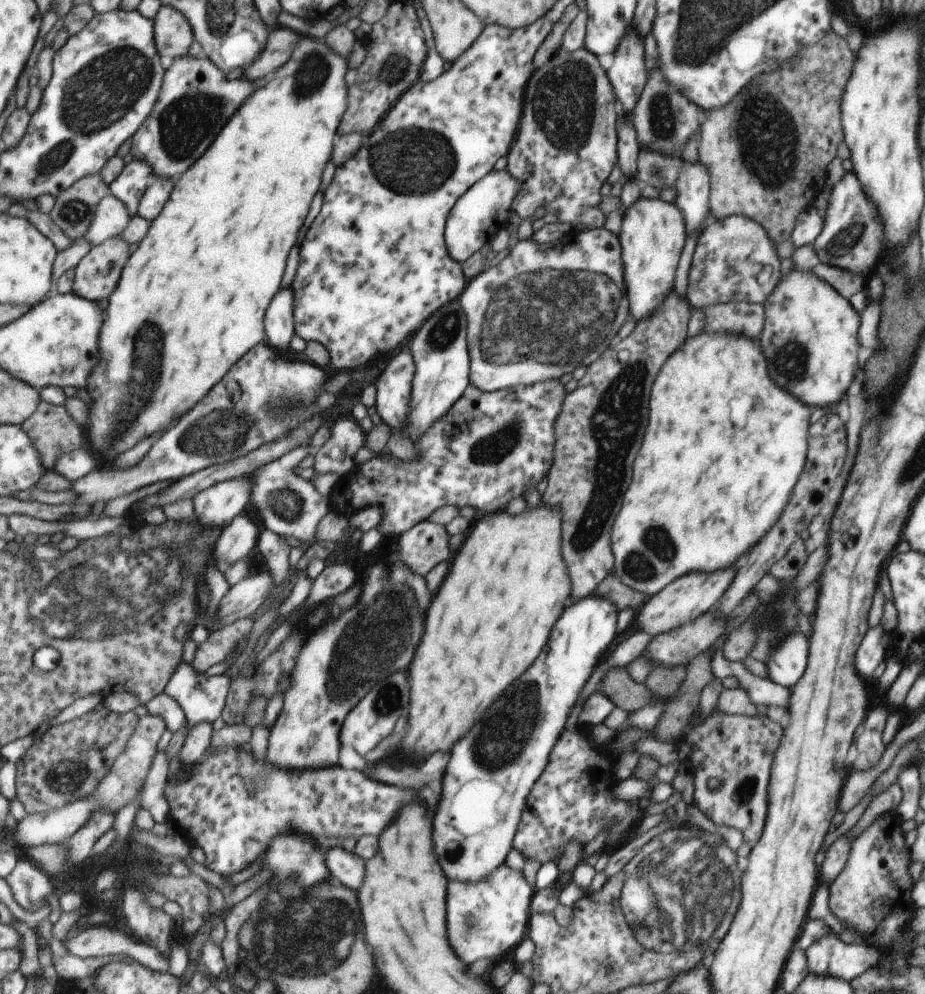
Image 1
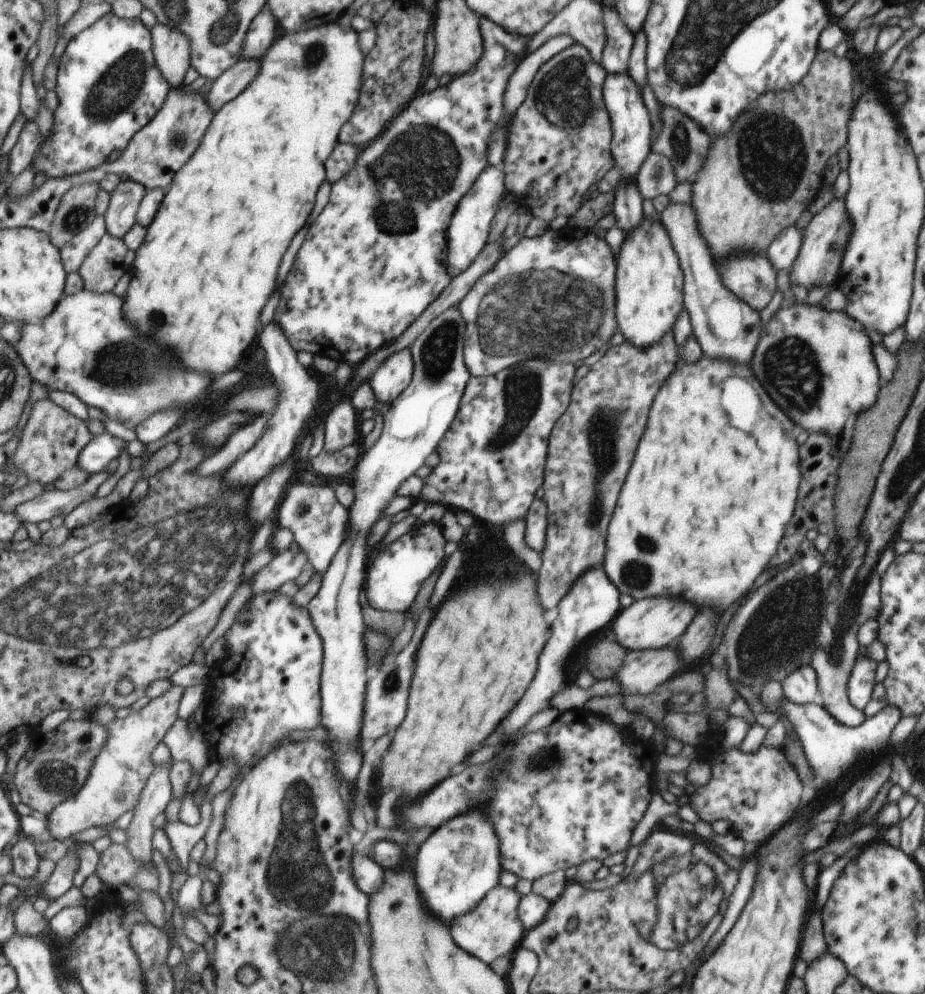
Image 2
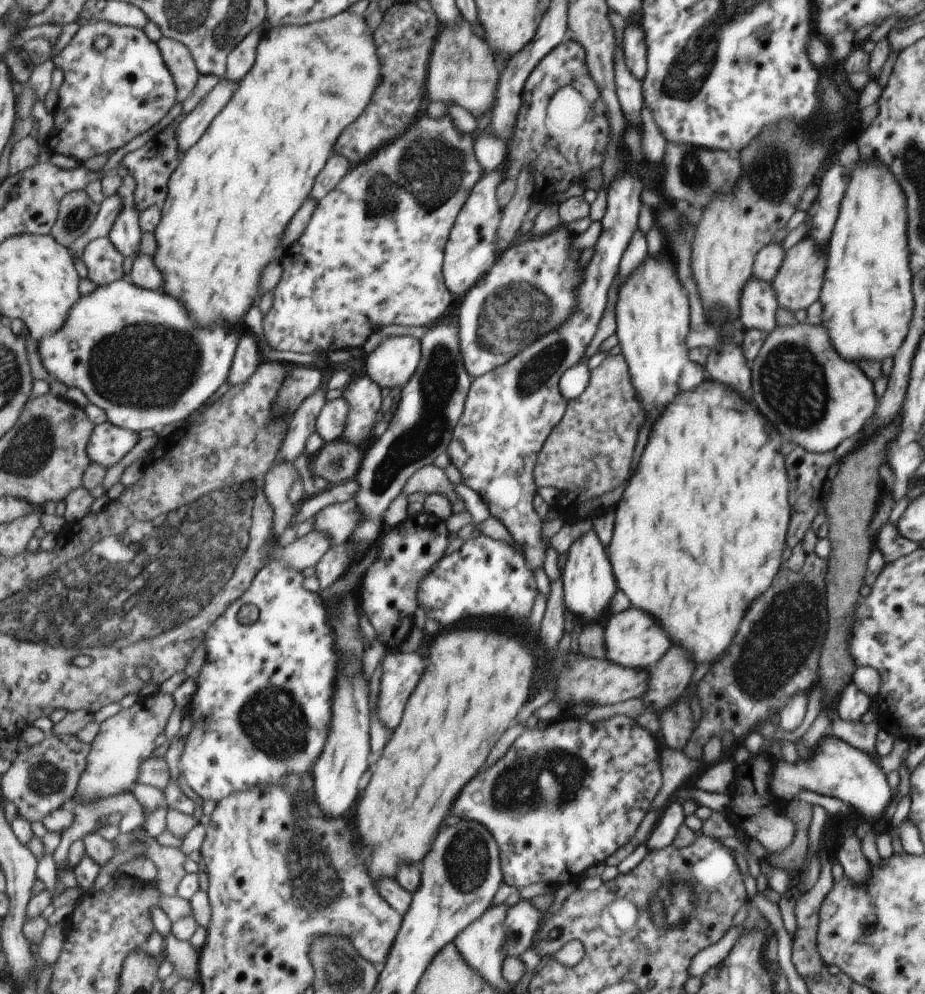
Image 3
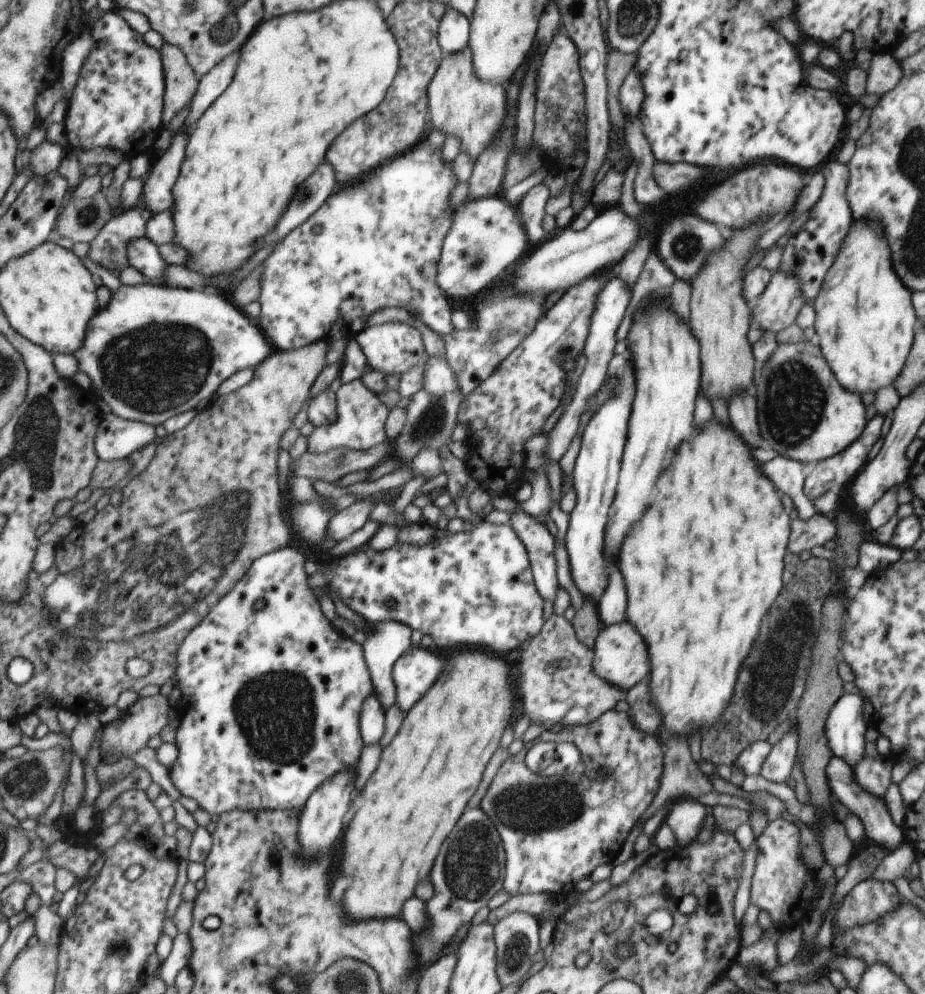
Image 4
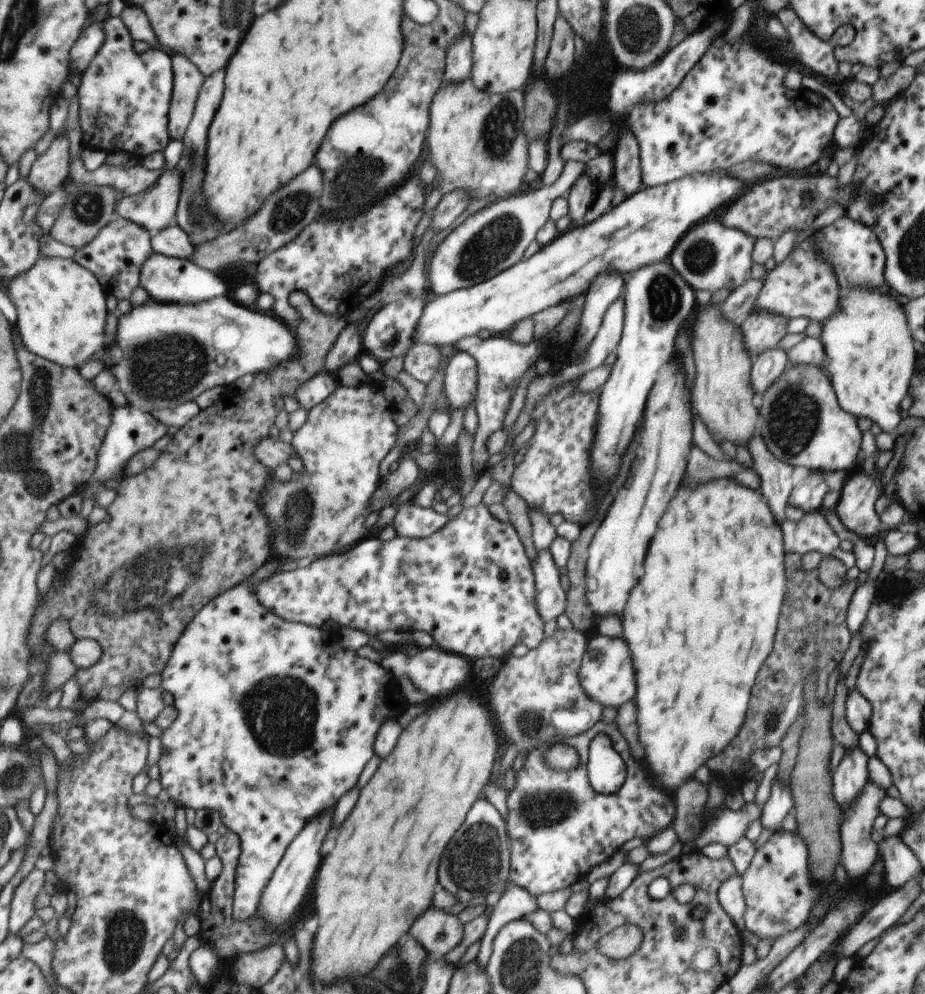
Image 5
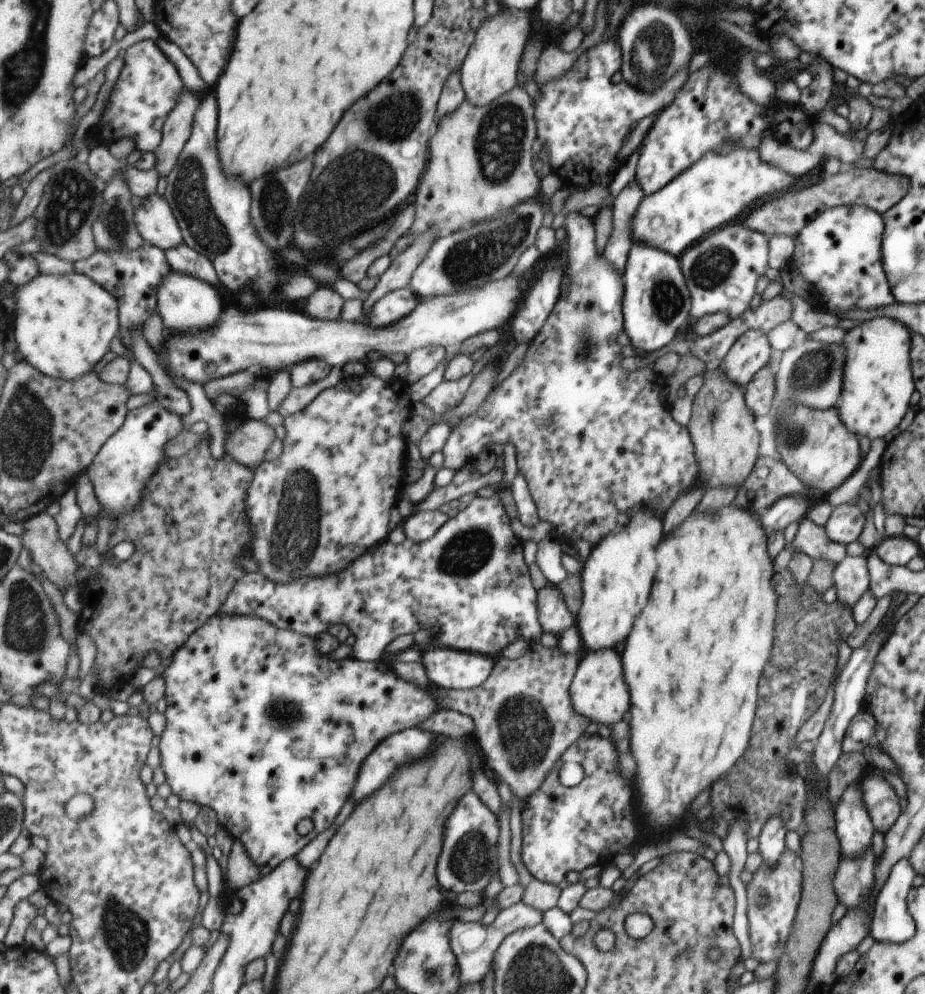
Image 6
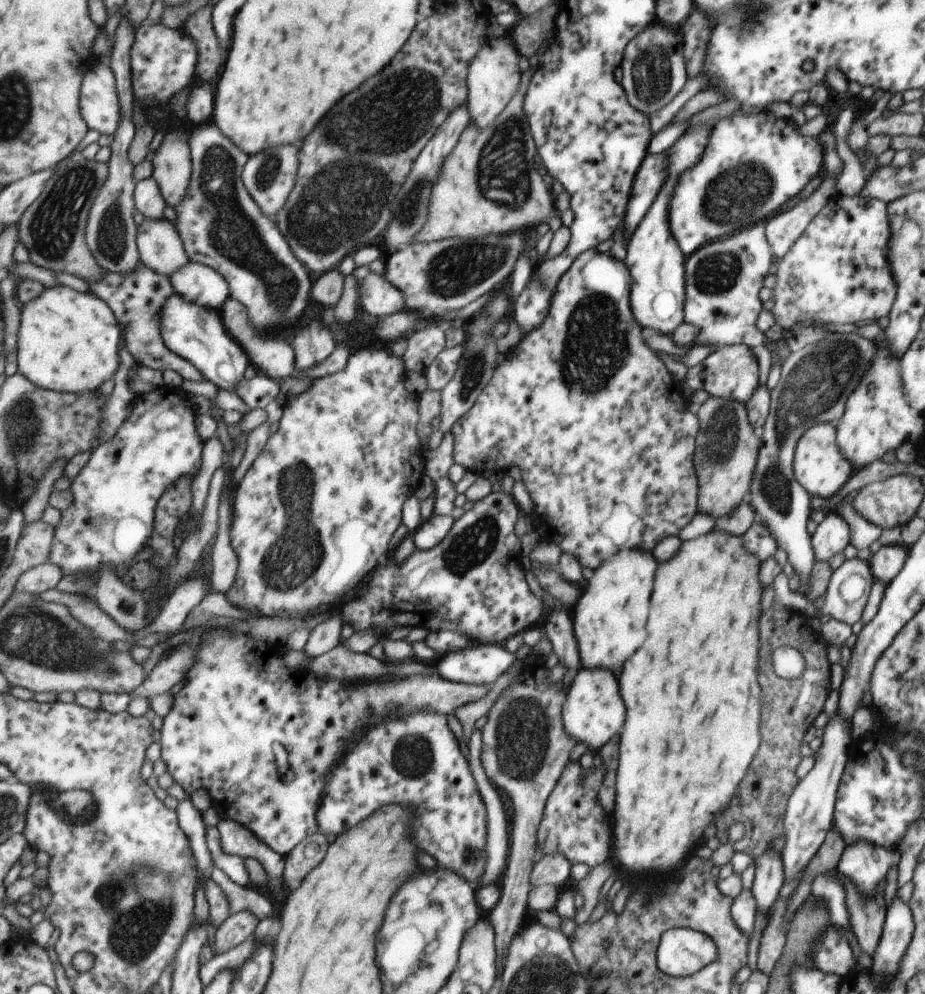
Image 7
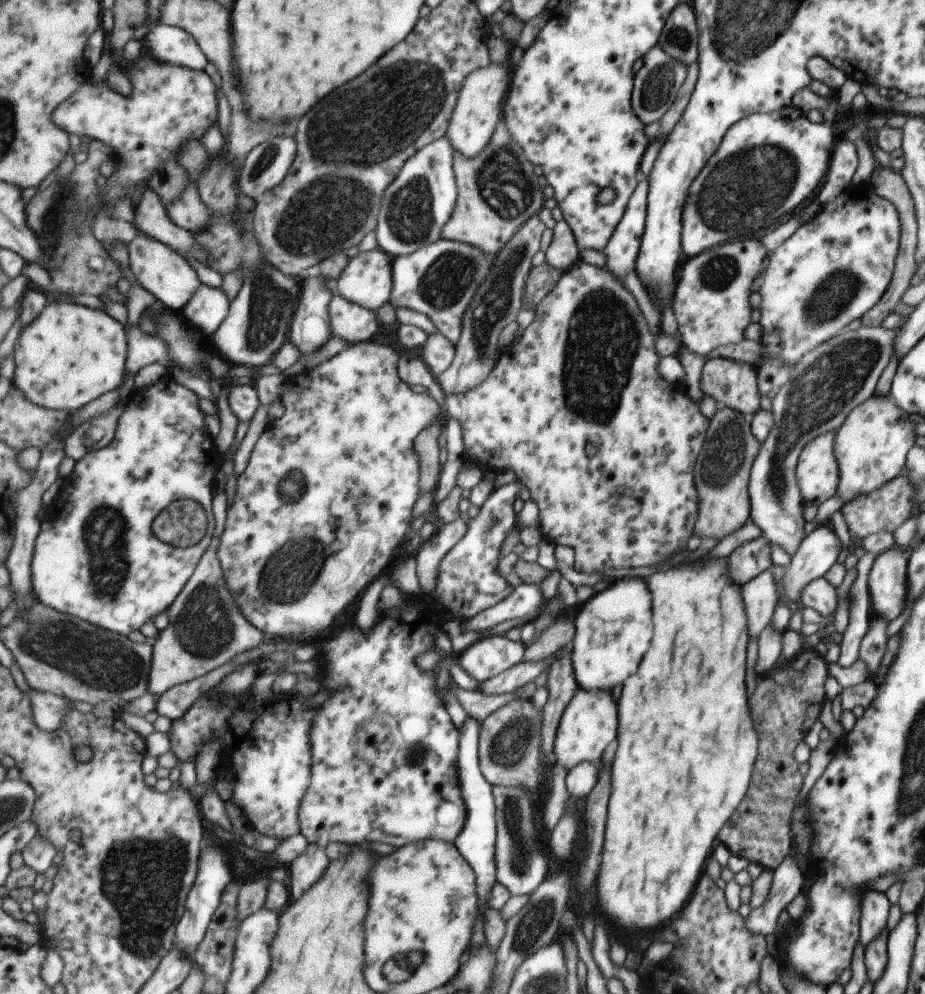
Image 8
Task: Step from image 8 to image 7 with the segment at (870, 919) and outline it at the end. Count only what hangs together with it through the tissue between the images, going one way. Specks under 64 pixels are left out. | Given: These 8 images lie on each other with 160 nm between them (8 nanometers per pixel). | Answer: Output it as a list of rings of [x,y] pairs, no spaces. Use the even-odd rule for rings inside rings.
[[[859,839],[844,846],[835,867],[844,877],[849,876],[857,890],[867,896],[876,890],[876,884],[898,860],[899,853],[895,848],[880,847]]]

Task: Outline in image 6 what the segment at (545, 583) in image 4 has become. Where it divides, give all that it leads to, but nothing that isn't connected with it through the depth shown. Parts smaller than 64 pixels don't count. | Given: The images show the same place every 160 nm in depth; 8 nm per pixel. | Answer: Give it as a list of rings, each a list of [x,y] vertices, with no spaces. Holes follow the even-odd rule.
[[[550,583],[539,590],[539,625],[543,633],[560,637],[569,626],[575,624],[572,615],[567,611],[561,592]]]

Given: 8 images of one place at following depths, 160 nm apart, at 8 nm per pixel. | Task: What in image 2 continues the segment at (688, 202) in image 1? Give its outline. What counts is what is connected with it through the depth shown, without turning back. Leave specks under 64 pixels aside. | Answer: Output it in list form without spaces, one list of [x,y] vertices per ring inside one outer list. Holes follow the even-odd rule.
[[[669,204],[661,214],[671,240],[675,240],[675,252],[679,252],[679,264],[683,264],[683,306],[689,312],[691,330],[697,338],[705,356],[711,358],[729,358],[735,362],[747,362],[755,350],[759,336],[759,313],[749,308],[732,292],[729,292],[721,281],[715,267],[711,264],[711,252],[707,242],[697,230],[697,218],[691,204]]]

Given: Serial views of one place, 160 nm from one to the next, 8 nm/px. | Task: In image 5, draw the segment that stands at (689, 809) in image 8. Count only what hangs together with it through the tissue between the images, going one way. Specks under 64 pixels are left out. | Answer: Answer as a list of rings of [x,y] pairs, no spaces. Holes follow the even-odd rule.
[[[717,478],[711,482],[705,482],[701,486],[683,486],[675,496],[671,498],[671,508],[663,512],[663,520],[659,522],[659,532],[655,532],[655,540],[651,540],[651,548],[647,548],[647,560],[643,560],[643,576],[635,582],[635,588],[631,588],[631,600],[627,600],[627,612],[621,614],[623,624],[623,636],[631,640],[631,652],[635,652],[635,664],[639,664],[639,692],[635,694],[637,704],[637,726],[639,726],[639,742],[645,748],[645,760],[651,772],[663,782],[667,788],[675,788],[679,782],[693,776],[695,768],[701,766],[711,754],[717,754],[721,748],[727,746],[727,742],[737,734],[739,726],[745,720],[745,710],[749,702],[749,686],[755,678],[757,668],[763,664],[763,660],[770,655],[777,614],[781,602],[785,602],[785,572],[783,572],[783,535],[771,516],[769,506],[763,502],[761,494],[735,484],[727,478]],[[717,504],[723,504],[723,516],[717,516]]]

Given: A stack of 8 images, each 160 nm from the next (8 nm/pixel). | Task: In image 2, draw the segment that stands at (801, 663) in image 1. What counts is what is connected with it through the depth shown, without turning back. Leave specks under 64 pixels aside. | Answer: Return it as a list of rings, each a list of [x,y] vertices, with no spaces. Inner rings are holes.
[[[799,666],[799,670],[791,672],[782,680],[783,697],[795,704],[807,704],[811,700],[819,700],[819,692],[815,688],[815,674],[811,666]]]

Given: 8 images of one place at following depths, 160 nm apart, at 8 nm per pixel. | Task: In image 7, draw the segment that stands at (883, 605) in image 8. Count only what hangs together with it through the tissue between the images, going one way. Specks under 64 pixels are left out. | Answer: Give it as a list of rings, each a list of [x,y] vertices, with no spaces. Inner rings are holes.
[[[892,544],[892,545],[881,545],[867,561],[870,566],[872,577],[877,580],[883,581],[886,586],[890,580],[902,570],[903,565],[906,562],[907,549],[903,545]]]

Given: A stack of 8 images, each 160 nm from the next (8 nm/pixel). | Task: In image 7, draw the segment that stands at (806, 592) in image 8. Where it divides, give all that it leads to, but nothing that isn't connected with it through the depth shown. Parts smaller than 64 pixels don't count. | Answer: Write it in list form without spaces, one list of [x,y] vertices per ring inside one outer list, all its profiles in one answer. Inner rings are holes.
[[[826,333],[823,338],[810,345],[805,345],[797,351],[790,352],[780,364],[779,379],[774,388],[768,391],[770,396],[768,415],[762,426],[762,446],[758,454],[757,468],[751,479],[749,497],[750,505],[756,512],[756,522],[763,523],[775,537],[777,548],[786,552],[786,560],[798,576],[798,592],[806,593],[810,568],[814,564],[814,549],[810,543],[810,536],[805,530],[805,523],[813,510],[809,507],[810,495],[794,477],[793,458],[794,448],[802,432],[817,423],[830,422],[835,424],[845,410],[845,404],[854,388],[858,386],[859,379],[870,365],[874,355],[874,344],[853,333]]]

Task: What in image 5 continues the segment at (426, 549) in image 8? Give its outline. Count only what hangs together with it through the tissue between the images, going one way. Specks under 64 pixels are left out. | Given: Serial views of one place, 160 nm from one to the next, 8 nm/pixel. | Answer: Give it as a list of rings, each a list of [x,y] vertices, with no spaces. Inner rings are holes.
[[[412,502],[398,506],[392,525],[398,537],[426,538],[434,534],[449,518],[431,508],[420,508]]]

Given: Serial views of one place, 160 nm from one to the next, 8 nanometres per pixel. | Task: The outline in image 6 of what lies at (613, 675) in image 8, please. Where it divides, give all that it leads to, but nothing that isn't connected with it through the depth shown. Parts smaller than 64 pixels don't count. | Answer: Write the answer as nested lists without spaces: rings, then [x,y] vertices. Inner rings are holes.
[[[649,506],[629,516],[619,528],[591,547],[580,571],[582,596],[574,618],[578,636],[589,652],[611,650],[617,642],[621,642],[643,604],[647,604],[655,574],[653,554],[659,538],[661,516]]]

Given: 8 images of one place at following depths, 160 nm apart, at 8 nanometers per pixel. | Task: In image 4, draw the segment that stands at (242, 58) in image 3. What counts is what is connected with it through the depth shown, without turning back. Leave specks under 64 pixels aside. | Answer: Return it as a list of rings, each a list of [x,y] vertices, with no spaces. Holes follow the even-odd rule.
[[[234,52],[209,74],[200,76],[198,91],[192,100],[191,109],[186,119],[189,128],[197,126],[198,120],[207,112],[207,109],[231,86],[241,59],[242,52]]]

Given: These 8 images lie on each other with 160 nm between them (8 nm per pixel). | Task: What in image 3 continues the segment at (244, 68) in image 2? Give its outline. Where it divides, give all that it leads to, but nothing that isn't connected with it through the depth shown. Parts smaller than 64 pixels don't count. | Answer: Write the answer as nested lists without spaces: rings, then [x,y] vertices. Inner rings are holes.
[[[222,77],[195,109],[179,122],[179,126],[175,128],[175,136],[182,157],[199,142],[199,138],[207,132],[209,124],[227,106],[227,102],[231,102],[235,90],[237,82]]]

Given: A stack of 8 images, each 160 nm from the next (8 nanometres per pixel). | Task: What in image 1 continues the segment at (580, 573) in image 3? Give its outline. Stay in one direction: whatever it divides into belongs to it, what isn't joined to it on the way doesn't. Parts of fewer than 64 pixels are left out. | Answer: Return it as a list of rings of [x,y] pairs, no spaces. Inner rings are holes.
[[[593,596],[585,597],[559,620],[551,644],[539,652],[535,664],[515,680],[509,690],[503,690],[503,696],[485,708],[479,722],[463,734],[459,744],[453,744],[449,752],[449,762],[441,776],[441,798],[435,812],[435,848],[439,848],[439,860],[443,860],[443,872],[449,880],[478,881],[501,866],[503,858],[511,850],[511,840],[519,828],[521,812],[527,808],[528,795],[535,782],[539,780],[546,768],[552,749],[560,739],[565,720],[579,698],[579,692],[605,648],[613,640],[617,631],[617,611],[614,604]]]

